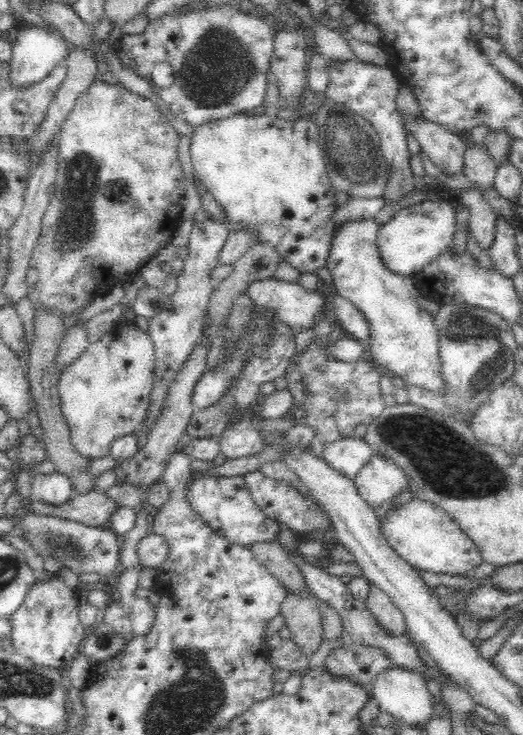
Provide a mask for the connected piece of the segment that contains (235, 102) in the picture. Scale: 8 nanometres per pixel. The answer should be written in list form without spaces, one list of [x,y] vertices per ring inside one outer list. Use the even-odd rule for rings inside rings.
[[[224,4],[198,8],[198,12],[175,11],[164,18],[156,18],[148,23],[144,32],[122,34],[114,49],[124,66],[151,83],[154,94],[166,102],[176,120],[195,127],[262,105],[266,96],[266,72],[274,50],[274,31],[263,18],[256,18],[255,15],[251,16]],[[158,62],[166,62],[172,66],[174,81],[167,88],[157,87],[152,81],[152,71]]]

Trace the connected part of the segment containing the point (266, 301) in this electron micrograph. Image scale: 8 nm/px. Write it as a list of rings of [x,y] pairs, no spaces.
[[[274,277],[261,279],[252,282],[244,294],[256,307],[268,310],[288,324],[293,332],[302,330],[302,328],[313,328],[324,312],[324,298],[316,291],[304,289],[297,282],[284,282]]]

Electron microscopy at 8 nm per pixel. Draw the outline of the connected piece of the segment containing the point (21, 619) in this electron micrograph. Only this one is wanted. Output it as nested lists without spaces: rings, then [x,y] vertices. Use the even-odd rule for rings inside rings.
[[[53,575],[49,581],[36,581],[23,605],[11,618],[11,639],[14,650],[28,657],[32,662],[65,671],[72,658],[78,654],[85,627],[78,619],[78,587],[66,587],[62,580]]]

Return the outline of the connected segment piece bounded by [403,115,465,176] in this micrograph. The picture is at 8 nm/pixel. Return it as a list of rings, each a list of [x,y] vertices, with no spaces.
[[[420,115],[415,120],[403,118],[403,125],[415,136],[422,150],[428,154],[433,164],[436,165],[441,172],[450,176],[463,173],[464,143],[462,143],[462,139],[456,135],[456,132],[438,127],[436,123],[422,119]]]

